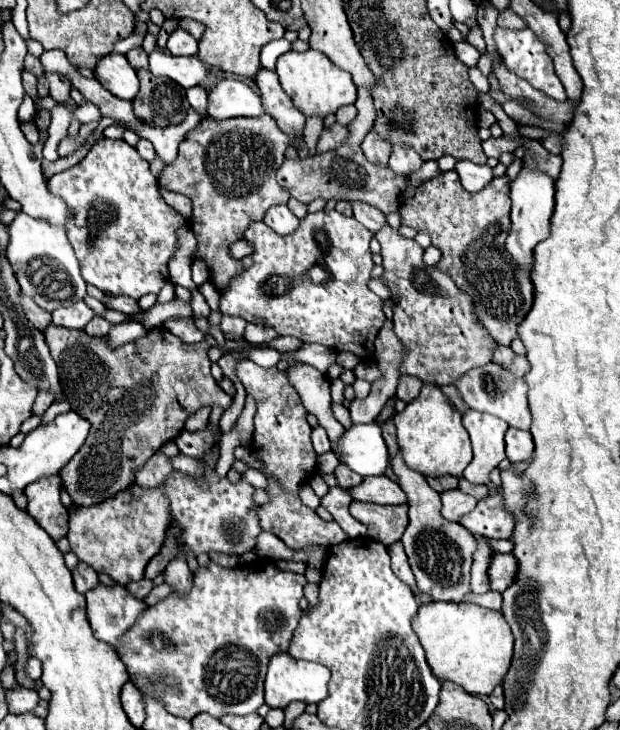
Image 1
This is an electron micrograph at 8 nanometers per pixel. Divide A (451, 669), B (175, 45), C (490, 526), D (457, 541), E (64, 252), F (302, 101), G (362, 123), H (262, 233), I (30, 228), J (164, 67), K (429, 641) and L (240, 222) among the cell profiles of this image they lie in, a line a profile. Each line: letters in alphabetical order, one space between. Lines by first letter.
A K
B
C
D
E I
F
G
H
J
L

